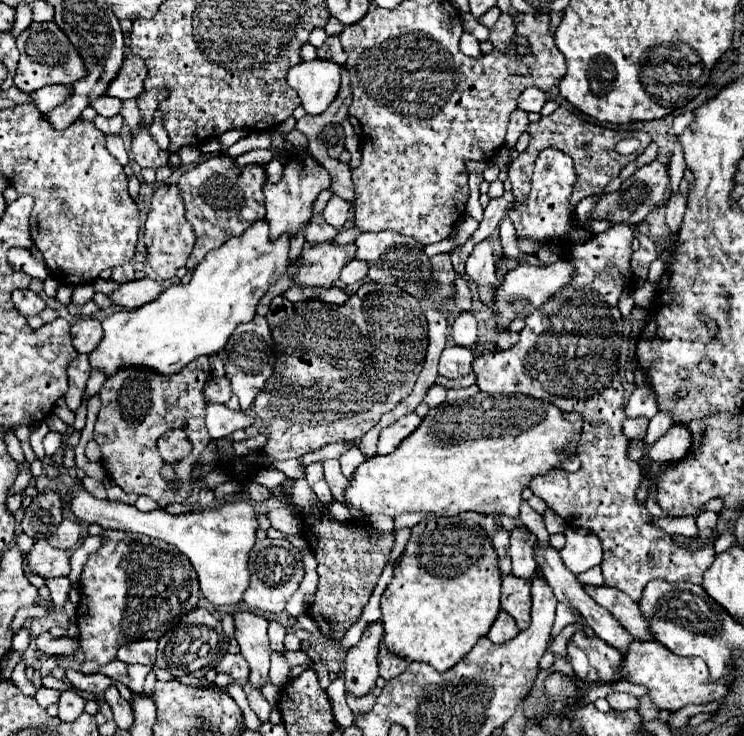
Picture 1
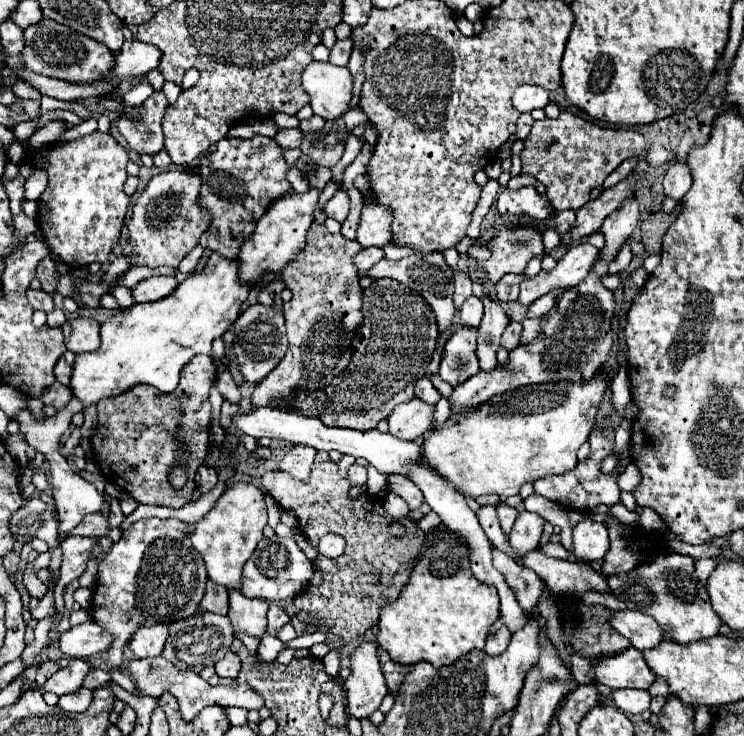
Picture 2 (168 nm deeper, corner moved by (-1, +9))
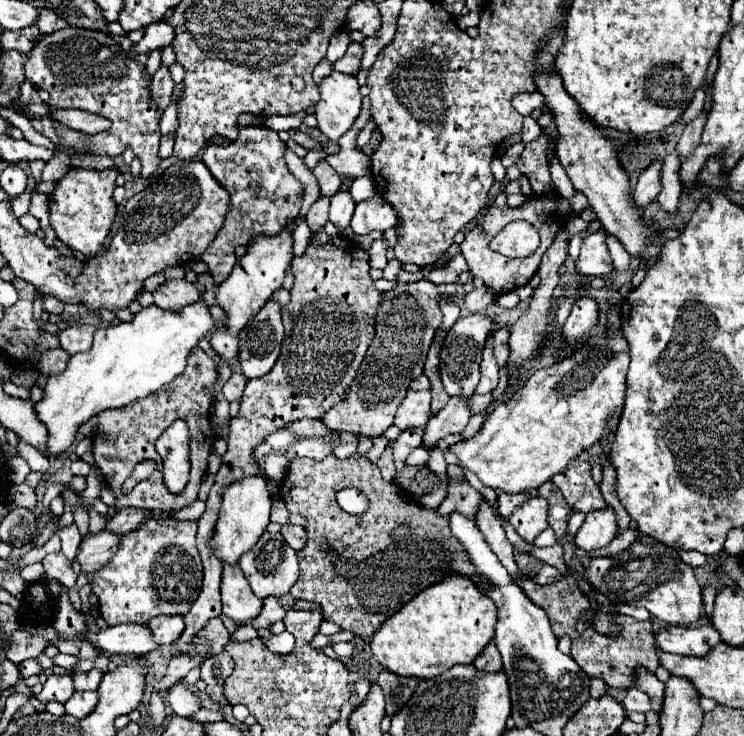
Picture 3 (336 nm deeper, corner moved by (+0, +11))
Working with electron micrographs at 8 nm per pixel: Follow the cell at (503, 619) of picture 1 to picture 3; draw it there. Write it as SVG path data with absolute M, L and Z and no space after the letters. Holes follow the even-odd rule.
M490 641L490 643L484 647L484 651L476 657L474 665L476 665L476 669L480 669L480 671L498 671L498 669L502 669L502 655L498 653L494 641Z

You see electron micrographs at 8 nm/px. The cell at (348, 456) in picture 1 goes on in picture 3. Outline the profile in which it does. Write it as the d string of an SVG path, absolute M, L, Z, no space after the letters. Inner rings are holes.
M382 435L382 437L376 437L374 439L374 449L372 449L372 455L370 455L370 451L368 451L368 461L370 463L374 463L376 465L376 461L380 459L380 455L382 455L382 451L384 451L384 447L386 447L386 443L388 443L388 439Z

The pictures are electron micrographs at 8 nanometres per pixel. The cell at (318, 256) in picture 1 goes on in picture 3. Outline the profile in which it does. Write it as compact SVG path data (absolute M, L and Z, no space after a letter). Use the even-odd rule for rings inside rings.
M320 229L312 235L308 251L294 257L290 269L294 273L294 285L290 289L292 299L282 309L286 327L282 353L270 373L246 383L244 395L240 399L240 413L230 421L228 451L222 457L222 467L216 473L216 481L210 489L206 511L198 519L198 551L204 565L204 583L198 599L184 617L186 629L174 643L172 655L186 655L192 635L198 633L198 629L202 629L210 617L218 617L222 613L222 565L218 565L218 559L206 545L210 533L214 531L214 521L218 519L222 493L228 485L240 481L242 477L258 475L258 463L252 459L252 451L268 433L278 431L282 425L294 419L322 417L326 409L334 407L346 395L346 389L352 383L356 369L374 337L374 311L378 309L380 293L374 289L374 283L368 275L368 253L360 249L356 251L354 247L342 247L340 237L330 237L324 229Z

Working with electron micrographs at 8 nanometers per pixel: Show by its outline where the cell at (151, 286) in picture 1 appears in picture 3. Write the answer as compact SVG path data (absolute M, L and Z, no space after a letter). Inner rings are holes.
M168 279L158 289L152 291L154 303L162 309L180 309L194 303L200 297L200 291L194 283L186 279Z

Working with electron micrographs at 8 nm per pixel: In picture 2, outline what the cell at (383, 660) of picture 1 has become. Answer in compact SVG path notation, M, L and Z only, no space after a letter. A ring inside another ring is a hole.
M379 651L379 663L381 663L381 671L385 675L389 693L395 697L399 693L399 687L401 687L403 679L411 673L411 667L405 667L405 665L399 665L399 663L391 661L387 657L387 651Z

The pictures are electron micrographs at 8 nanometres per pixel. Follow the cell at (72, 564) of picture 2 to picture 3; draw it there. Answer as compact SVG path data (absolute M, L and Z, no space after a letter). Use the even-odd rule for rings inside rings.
M100 531L100 533L88 533L84 535L80 547L78 547L78 563L82 567L82 571L86 575L96 573L102 565L106 565L106 561L110 561L110 557L114 557L116 549L118 549L118 535Z

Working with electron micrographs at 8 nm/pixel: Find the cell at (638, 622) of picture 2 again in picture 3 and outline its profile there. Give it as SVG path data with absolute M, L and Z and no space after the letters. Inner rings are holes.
M708 625L708 627L664 627L654 633L656 645L662 651L668 653L678 653L684 656L704 656L706 649L712 645L720 643L721 636L718 631Z

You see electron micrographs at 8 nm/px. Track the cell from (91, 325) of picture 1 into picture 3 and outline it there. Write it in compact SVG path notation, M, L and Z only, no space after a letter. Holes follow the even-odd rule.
M88 323L70 325L68 329L60 331L60 347L64 351L68 351L70 355L88 351L92 347L92 335L94 335L94 331L96 331L96 327L88 325Z

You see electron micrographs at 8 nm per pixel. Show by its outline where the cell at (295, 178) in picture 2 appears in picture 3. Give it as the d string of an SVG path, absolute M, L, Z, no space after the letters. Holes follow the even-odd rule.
M302 217L294 219L294 233L292 235L294 235L294 255L304 253L308 239L310 239L310 227L308 227L306 219L302 219Z

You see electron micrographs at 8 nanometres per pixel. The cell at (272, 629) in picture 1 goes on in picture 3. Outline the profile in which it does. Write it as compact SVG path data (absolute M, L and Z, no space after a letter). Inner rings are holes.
M266 597L264 599L264 609L262 613L254 619L254 621L248 621L248 625L262 625L262 627L270 627L272 623L276 621L282 621L286 615L284 607L278 603L276 597Z

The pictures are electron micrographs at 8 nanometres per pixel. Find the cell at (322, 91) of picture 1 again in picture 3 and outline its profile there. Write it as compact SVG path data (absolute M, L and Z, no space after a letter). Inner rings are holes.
M332 71L320 83L320 101L316 103L318 129L332 141L346 133L362 109L362 95L354 75Z

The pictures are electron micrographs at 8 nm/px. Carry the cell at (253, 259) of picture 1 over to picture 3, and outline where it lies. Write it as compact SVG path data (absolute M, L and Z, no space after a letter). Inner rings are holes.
M204 297L178 311L150 305L134 313L132 321L120 321L106 329L98 329L94 333L92 349L88 353L72 355L64 373L48 377L44 399L36 403L36 413L50 431L46 453L58 455L66 451L74 441L78 427L92 415L110 407L124 407L172 383L184 371L190 351L214 329L216 321L210 315L210 305Z

